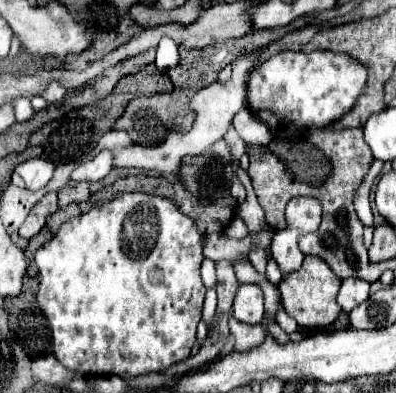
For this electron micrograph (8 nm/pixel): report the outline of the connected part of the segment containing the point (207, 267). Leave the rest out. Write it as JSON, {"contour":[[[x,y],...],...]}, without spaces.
{"contour":[[[203,260],[203,266],[201,266],[201,278],[203,278],[203,284],[207,288],[211,288],[215,284],[215,262],[211,260]]]}

